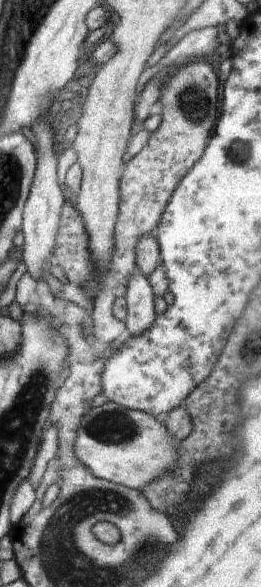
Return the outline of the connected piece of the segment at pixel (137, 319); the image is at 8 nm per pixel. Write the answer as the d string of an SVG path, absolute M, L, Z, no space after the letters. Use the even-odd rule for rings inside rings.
M138 267L129 277L127 290L124 296L127 302L126 326L127 336L137 336L152 328L156 319L156 305L154 292L145 276Z

